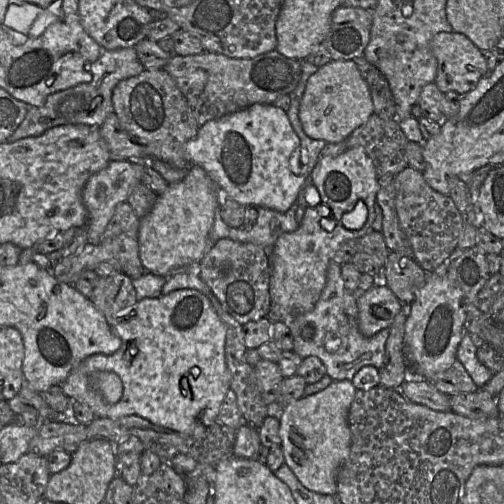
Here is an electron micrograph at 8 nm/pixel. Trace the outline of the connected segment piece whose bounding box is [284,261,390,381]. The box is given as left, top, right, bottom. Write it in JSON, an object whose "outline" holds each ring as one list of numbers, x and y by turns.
{"outline":[[334,261,329,263,326,286,313,310,284,323,288,325,293,335,292,351,303,359,308,356,318,357,334,381,351,381,362,367,370,365,379,369,384,364,385,346,390,328,385,328,371,337,361,334,358,327,357,295,346,289,341,266]]}

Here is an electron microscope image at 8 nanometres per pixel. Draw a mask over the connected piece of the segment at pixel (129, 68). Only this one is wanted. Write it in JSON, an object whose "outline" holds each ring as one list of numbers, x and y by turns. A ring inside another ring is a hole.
{"outline":[[135,47,102,51,95,62,85,65,85,70,92,74,90,82,49,95,41,107,29,107,21,124,3,142,10,143,26,137,39,136,51,128,63,125,84,124,99,128,107,116,113,113,112,91,114,87,124,79,139,75,144,69]]}

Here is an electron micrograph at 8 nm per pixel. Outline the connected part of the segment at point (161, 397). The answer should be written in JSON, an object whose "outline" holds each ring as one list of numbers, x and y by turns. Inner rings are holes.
{"outline":[[183,289,173,291,167,295,161,295,157,298,145,298,138,301,133,307,134,310,128,311,127,314,134,314,136,310,136,314,134,317,128,319,124,317,120,319,114,326,113,331,116,335,121,339,121,347,120,349,112,355,104,355,104,354,94,354,88,358,86,358,66,379,63,383,63,392,70,398,71,400,75,400,78,402,85,403,89,405,91,410,94,412,96,417,104,417,104,418,119,418,128,415,137,415,142,418,147,419,151,423,155,425,162,426,164,428,171,429,173,431,191,435,195,431,197,425,202,425,204,427,208,427,215,423,217,415,220,410,220,406,223,402,223,399,230,388,231,384,231,373,228,369,225,357,225,343,226,343,226,329,219,318,217,312,212,306,210,300,200,291,194,289],[100,371,110,371,116,373,122,380,123,383,123,396,119,402,116,404,107,403,102,397,101,393,96,390,96,374]]}

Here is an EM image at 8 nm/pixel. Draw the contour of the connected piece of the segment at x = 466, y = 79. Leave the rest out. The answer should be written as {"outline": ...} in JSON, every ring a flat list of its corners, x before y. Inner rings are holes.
{"outline":[[441,32,433,37,431,49,437,61,437,74,434,83,443,94,456,92,464,96,475,88,482,77,488,74,482,51,462,34]]}

